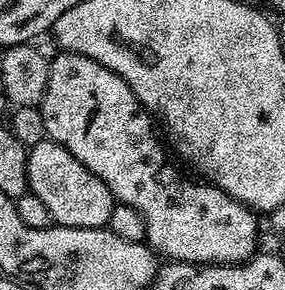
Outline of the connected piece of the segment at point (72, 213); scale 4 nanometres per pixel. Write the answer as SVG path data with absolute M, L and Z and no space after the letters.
M50 138L38 141L28 147L26 173L28 191L40 198L46 204L46 209L50 209L53 224L82 229L107 228L114 206L110 189L106 189L104 182L94 177L94 173L90 173L90 169L86 169L86 165L82 165L74 153L70 153L70 149L58 145Z

